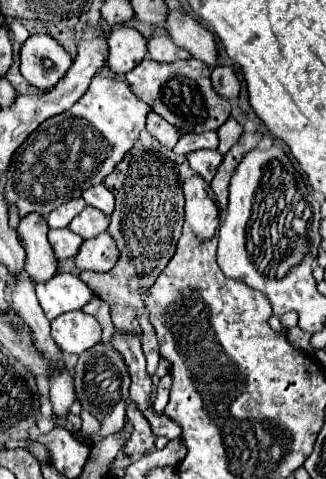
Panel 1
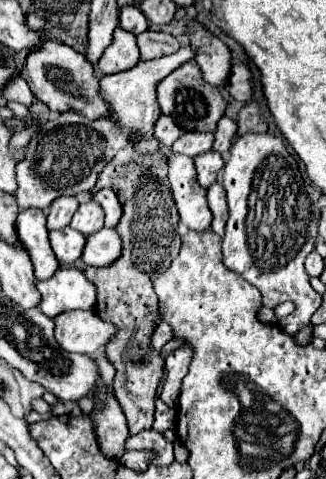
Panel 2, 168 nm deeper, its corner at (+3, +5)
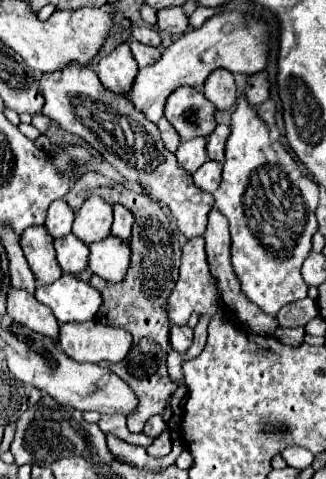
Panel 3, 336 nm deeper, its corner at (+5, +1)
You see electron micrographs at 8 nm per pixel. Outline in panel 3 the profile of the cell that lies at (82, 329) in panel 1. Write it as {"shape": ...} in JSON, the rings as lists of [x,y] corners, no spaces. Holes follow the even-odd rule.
{"shape":[[[98,321],[60,325],[58,343],[62,351],[80,363],[100,363],[102,359],[118,363],[130,351],[132,335],[120,327]]]}

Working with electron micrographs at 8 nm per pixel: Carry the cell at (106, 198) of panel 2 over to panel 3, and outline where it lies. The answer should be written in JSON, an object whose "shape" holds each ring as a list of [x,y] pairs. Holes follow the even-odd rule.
{"shape":[[[112,205],[114,211],[114,223],[112,223],[112,235],[120,237],[120,239],[128,239],[130,237],[130,229],[132,229],[132,213],[122,207],[122,205]]]}

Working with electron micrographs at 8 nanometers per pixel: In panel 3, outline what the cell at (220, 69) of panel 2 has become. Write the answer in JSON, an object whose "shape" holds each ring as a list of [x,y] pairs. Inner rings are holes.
{"shape":[[[216,69],[204,81],[202,91],[218,109],[230,109],[236,101],[234,75],[228,69]]]}

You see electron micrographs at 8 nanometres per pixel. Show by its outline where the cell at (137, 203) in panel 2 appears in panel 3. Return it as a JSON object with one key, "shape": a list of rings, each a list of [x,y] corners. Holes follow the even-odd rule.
{"shape":[[[96,171],[84,173],[68,191],[66,201],[68,205],[78,211],[86,197],[98,195],[108,203],[120,203],[134,215],[132,225],[132,237],[130,237],[130,269],[120,283],[108,283],[98,275],[92,275],[90,285],[100,291],[102,305],[98,309],[98,321],[104,325],[118,325],[132,333],[132,349],[128,351],[126,359],[120,363],[100,363],[102,367],[108,367],[114,371],[138,397],[136,413],[128,417],[128,429],[132,433],[140,433],[146,425],[146,421],[152,415],[158,415],[164,411],[166,403],[170,401],[170,395],[176,391],[176,385],[170,381],[166,373],[166,355],[170,351],[168,345],[168,327],[170,319],[166,315],[164,299],[168,297],[168,291],[176,285],[178,279],[178,267],[180,267],[180,245],[174,239],[174,233],[170,229],[170,219],[160,207],[158,201],[154,201],[148,193],[136,193],[128,189],[122,183],[116,183]]]}

